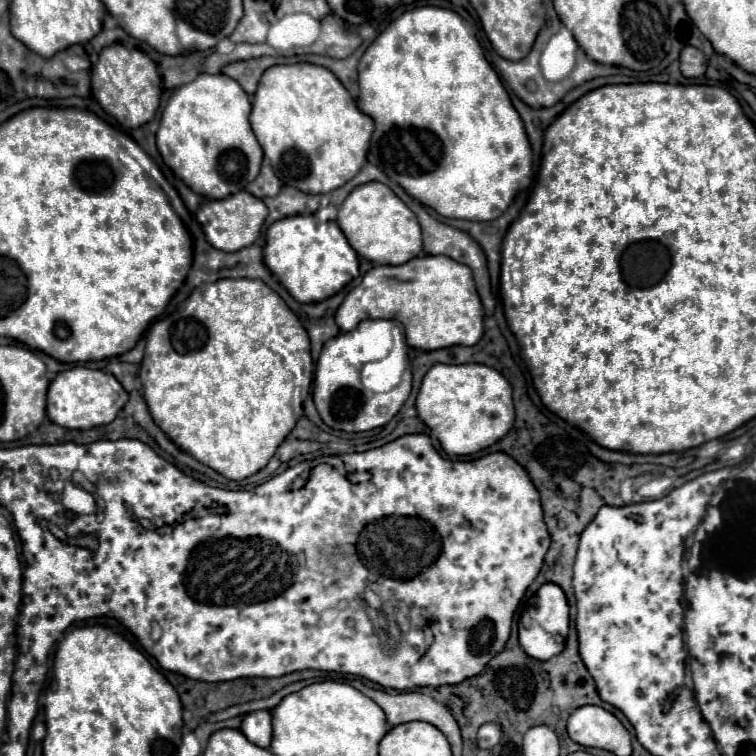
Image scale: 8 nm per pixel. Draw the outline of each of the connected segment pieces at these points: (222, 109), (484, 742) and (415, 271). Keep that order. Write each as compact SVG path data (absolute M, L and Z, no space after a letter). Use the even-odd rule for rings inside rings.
M201 73L193 83L181 85L173 91L157 131L157 149L165 161L167 167L175 171L177 177L183 179L183 183L209 199L225 199L227 195L233 195L241 189L245 189L259 173L263 151L257 143L253 129L249 125L249 113L251 103L247 93L241 89L241 85L227 75L209 75Z
M491 721L491 723L485 723L485 725L479 729L479 733L477 733L477 745L479 745L481 749L491 749L491 747L495 747L495 745L501 741L501 737L503 737L501 725Z
M419 255L403 265L377 265L347 293L335 313L341 331L353 331L365 319L395 319L405 327L409 347L435 351L453 345L475 345L483 335L483 307L469 267L445 255Z

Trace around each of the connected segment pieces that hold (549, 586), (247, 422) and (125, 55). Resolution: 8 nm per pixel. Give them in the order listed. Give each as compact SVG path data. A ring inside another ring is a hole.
M545 583L529 601L529 607L519 619L519 643L523 651L539 661L547 661L565 649L565 639L569 633L569 603L563 589L555 583Z
M219 279L215 283L203 283L193 289L193 293L177 307L177 311L165 319L159 319L151 325L147 333L145 357L139 369L139 379L143 383L143 397L149 405L153 421L165 431L165 435L179 445L183 451L193 455L197 461L209 465L227 479L245 479L259 469L263 469L281 441L291 433L298 419L303 416L303 402L310 394L313 381L314 363L309 353L309 337L297 315L285 305L285 301L269 289L261 279Z
M122 43L105 47L99 55L99 63L91 71L91 89L99 105L115 117L123 127L135 129L143 123L153 121L159 97L161 97L161 75L154 61L139 49L127 49Z

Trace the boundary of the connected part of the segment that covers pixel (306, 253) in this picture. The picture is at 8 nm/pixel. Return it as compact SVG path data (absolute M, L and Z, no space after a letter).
M293 215L293 217L285 217L285 219L279 219L277 223L273 223L267 229L267 245L263 251L263 259L265 259L265 265L269 267L269 271L273 275L277 275L277 279L283 283L283 287L299 303L317 303L327 297L333 297L347 283L351 283L355 277L359 277L359 257L353 251L353 247L349 247L339 225L335 221L319 223L313 215Z

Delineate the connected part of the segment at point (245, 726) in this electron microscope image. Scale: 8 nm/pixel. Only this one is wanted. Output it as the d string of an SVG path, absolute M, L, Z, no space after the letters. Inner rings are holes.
M251 711L243 717L241 723L243 735L259 745L259 747L269 747L271 743L271 713L269 711Z

